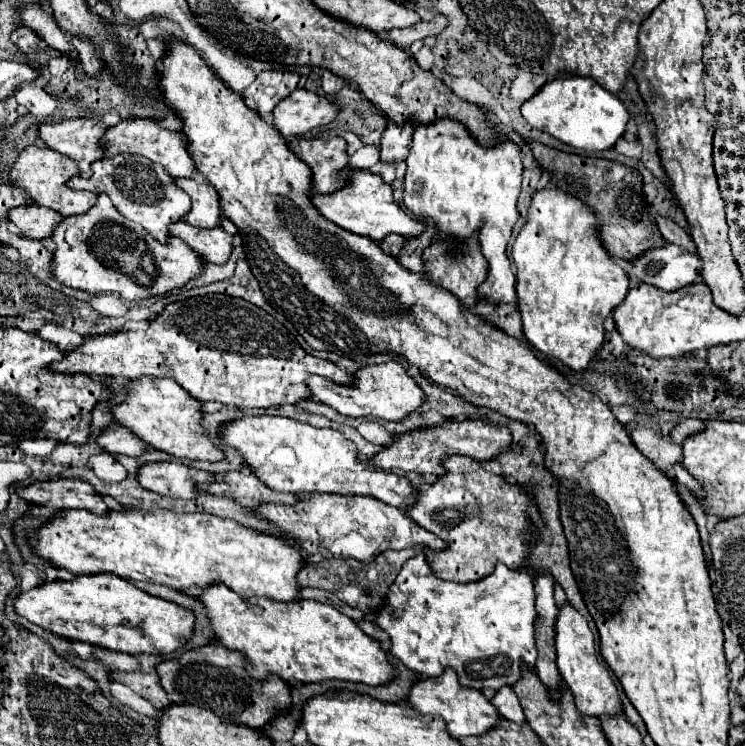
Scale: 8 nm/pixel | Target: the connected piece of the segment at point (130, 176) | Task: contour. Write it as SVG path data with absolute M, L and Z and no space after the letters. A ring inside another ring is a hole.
M118 154L112 158L102 158L92 162L92 176L72 176L66 186L72 190L88 190L88 192L104 192L110 196L112 204L118 212L130 222L142 224L152 238L158 242L168 240L168 224L178 222L190 210L190 198L176 184L174 178L160 166L150 162L138 154Z

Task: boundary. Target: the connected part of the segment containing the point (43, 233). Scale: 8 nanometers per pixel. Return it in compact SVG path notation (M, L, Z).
M18 206L8 212L8 218L12 224L20 228L20 236L24 238L48 238L52 234L52 226L60 222L60 214L50 210L50 208L40 208L40 206Z

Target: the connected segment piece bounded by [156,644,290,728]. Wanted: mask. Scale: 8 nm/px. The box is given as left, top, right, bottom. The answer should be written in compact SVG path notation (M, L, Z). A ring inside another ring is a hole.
M206 644L184 652L180 658L164 660L156 666L156 672L170 696L194 706L212 708L220 718L248 728L262 728L276 710L290 706L290 688L282 678L268 674L264 680L252 680L244 670L244 656L220 644Z

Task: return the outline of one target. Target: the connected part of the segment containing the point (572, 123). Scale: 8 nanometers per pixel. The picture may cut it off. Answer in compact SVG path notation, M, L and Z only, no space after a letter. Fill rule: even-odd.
M570 76L546 82L538 94L522 104L522 116L528 124L580 150L606 150L616 144L628 124L626 106L590 76Z

